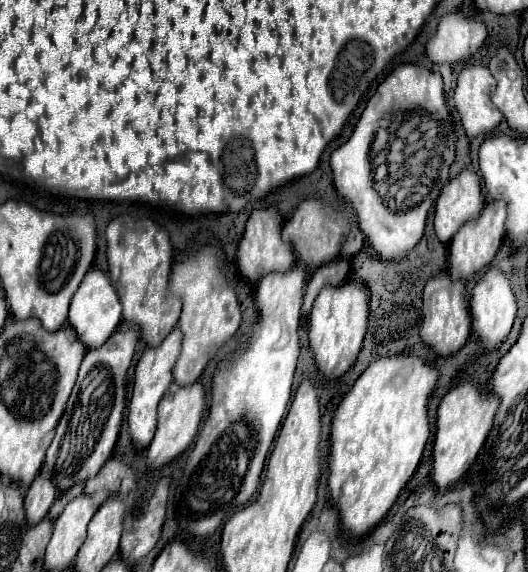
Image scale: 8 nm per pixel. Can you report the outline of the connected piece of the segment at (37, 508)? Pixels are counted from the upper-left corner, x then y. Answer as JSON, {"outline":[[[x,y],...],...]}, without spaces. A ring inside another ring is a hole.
{"outline":[[[38,475],[26,493],[28,525],[36,525],[48,513],[54,499],[56,499],[56,485],[50,481],[50,477]]]}

